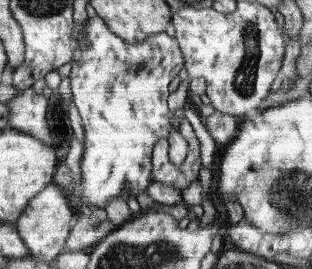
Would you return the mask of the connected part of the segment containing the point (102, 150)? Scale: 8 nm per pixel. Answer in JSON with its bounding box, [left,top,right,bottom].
[66,16,185,222]

